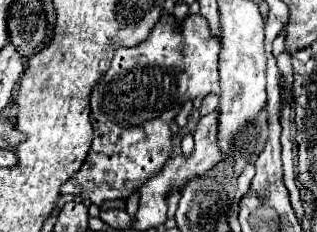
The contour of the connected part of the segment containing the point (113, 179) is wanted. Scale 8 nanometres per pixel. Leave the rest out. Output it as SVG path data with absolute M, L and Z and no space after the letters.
M187 16L179 26L179 32L173 18L163 18L155 24L149 38L139 46L115 50L109 72L103 74L91 94L91 122L95 130L93 150L87 154L81 170L61 186L61 194L81 196L99 206L105 200L127 198L127 194L135 192L147 178L155 176L171 156L169 124L179 114L185 98L207 96L211 92L219 94L219 52L221 40L211 32L209 22L203 16Z

